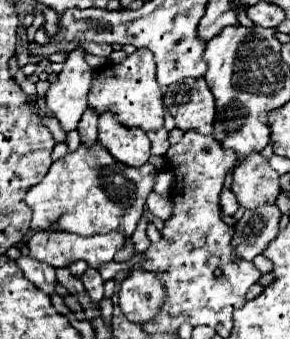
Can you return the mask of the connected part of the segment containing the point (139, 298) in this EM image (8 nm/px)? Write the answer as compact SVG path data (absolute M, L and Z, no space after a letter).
M131 269L119 291L119 307L123 315L133 323L147 323L153 315L159 315L165 303L165 283L151 271Z

